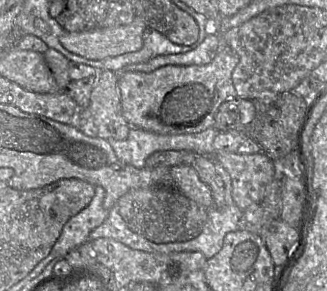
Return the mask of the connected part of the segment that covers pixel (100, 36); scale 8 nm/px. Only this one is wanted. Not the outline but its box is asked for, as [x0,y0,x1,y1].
[58,20,146,60]

